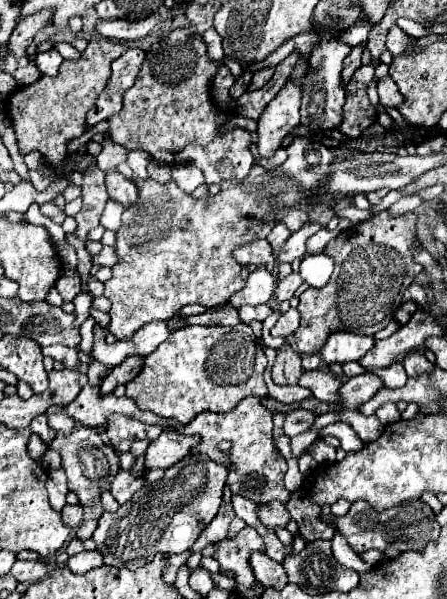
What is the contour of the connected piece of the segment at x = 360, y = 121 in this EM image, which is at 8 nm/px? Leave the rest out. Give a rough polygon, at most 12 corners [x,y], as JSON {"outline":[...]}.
{"outline":[[361,66],[347,84],[341,134],[357,138],[375,122],[367,84],[375,66]]}

